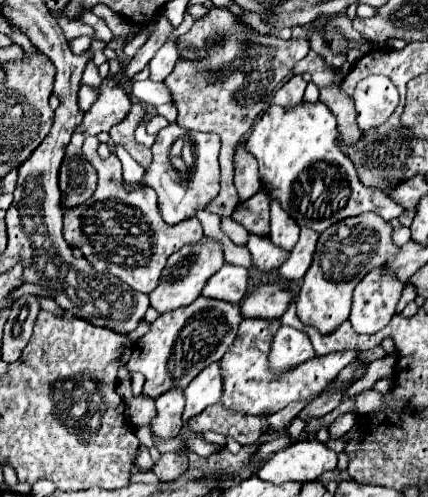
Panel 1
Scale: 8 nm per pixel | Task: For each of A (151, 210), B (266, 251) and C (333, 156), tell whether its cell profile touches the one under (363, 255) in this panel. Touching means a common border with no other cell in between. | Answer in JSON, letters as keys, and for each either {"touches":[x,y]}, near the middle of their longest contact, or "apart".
{"A":"apart","B":"apart","C":{"touches":[357,215]}}

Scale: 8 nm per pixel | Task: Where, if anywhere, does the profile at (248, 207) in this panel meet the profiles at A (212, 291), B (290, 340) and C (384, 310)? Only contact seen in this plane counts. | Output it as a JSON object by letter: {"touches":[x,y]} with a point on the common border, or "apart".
{"A":"apart","B":"apart","C":"apart"}

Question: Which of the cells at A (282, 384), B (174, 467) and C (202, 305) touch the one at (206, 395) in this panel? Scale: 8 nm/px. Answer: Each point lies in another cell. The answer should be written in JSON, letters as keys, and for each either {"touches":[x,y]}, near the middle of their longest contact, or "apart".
{"A":{"touches":[221,380]},"B":"apart","C":{"touches":[199,373]}}

